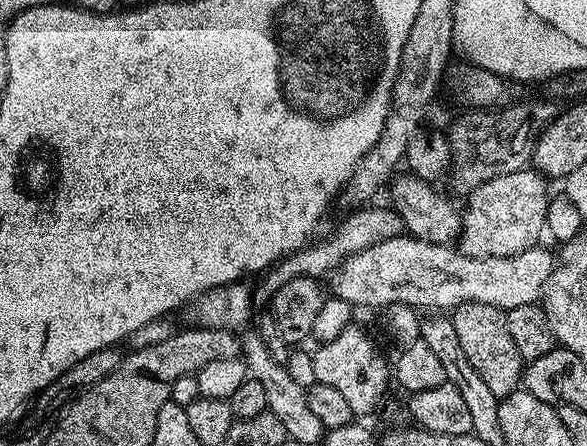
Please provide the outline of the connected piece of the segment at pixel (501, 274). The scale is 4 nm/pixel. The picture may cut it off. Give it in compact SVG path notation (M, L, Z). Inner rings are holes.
M399 234L348 256L333 269L328 282L331 288L329 291L333 295L344 298L350 305L359 309L362 307L385 310L390 304L407 304L417 310L453 310L468 302L484 302L488 306L505 310L539 303L542 299L542 287L554 273L555 263L555 253L553 256L548 249L541 246L526 248L515 256L467 256L465 252L450 244L433 244L418 240L409 234Z

